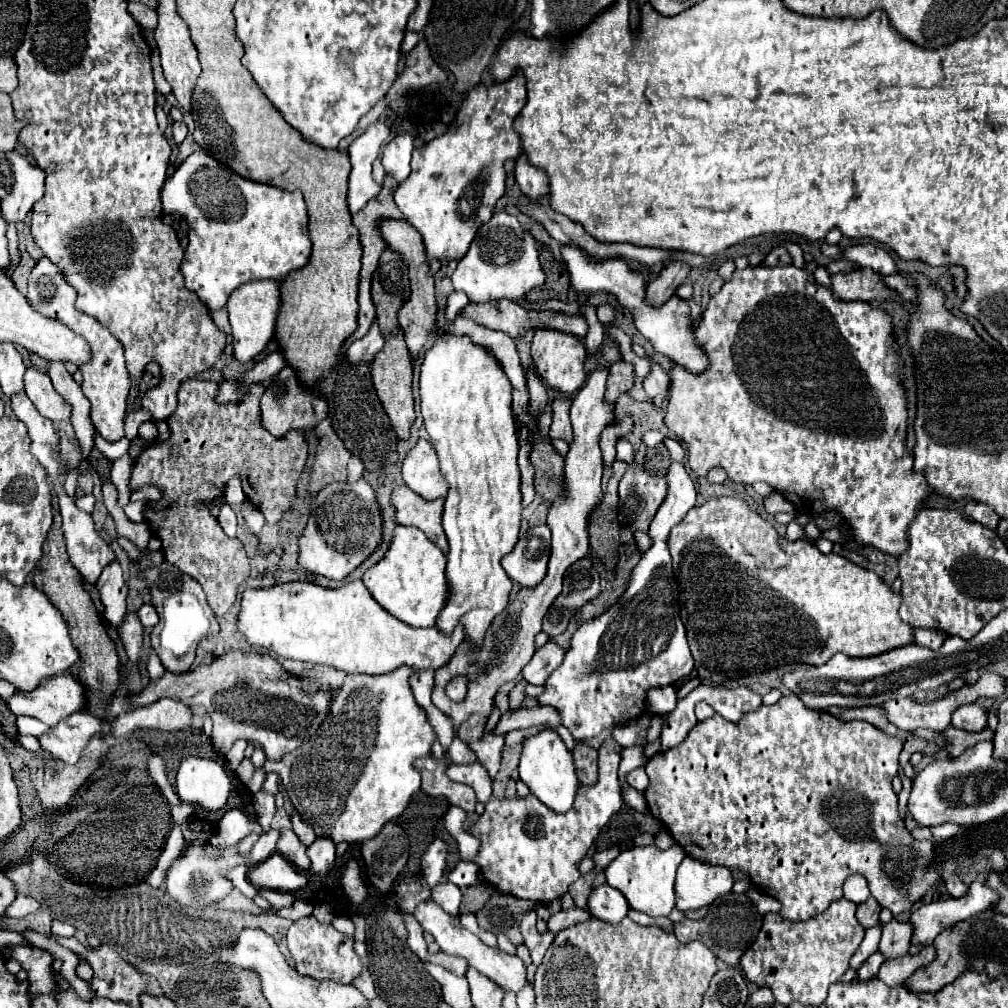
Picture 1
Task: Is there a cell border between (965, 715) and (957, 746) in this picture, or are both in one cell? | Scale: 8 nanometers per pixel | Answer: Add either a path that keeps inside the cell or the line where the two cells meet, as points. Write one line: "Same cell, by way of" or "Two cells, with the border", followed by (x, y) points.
Two cells, with the border (952, 725), (955, 728), (970, 733), (982, 732), (986, 727), (988, 727)

